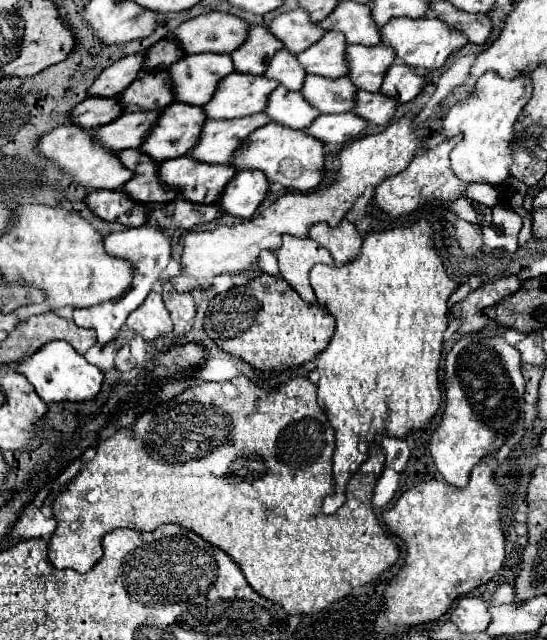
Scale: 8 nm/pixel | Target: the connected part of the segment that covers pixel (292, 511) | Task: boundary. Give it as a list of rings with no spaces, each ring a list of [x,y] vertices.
[[[239,375],[239,377],[235,377],[231,381],[223,381],[223,383],[201,383],[197,387],[187,389],[185,393],[173,397],[167,405],[143,413],[137,419],[137,423],[133,425],[133,429],[119,429],[113,437],[105,439],[97,447],[95,457],[89,463],[85,463],[83,469],[77,473],[77,477],[67,485],[67,489],[55,497],[53,513],[59,521],[59,525],[49,541],[49,561],[57,569],[73,569],[77,573],[85,573],[101,559],[101,555],[103,555],[101,539],[105,533],[109,533],[117,527],[129,527],[129,529],[133,527],[137,531],[151,531],[163,523],[179,523],[179,525],[185,525],[185,529],[193,529],[197,535],[205,537],[205,541],[209,541],[211,545],[225,549],[237,561],[237,565],[241,565],[241,571],[245,571],[249,585],[263,597],[267,597],[275,603],[281,603],[287,613],[323,611],[331,603],[349,595],[351,589],[377,579],[383,571],[387,571],[399,559],[399,553],[401,553],[397,543],[381,527],[381,523],[375,515],[373,503],[371,503],[375,483],[379,481],[379,475],[385,467],[385,453],[379,445],[371,445],[367,461],[361,465],[359,473],[355,473],[347,483],[347,501],[333,515],[325,515],[321,511],[323,499],[327,495],[333,495],[333,491],[335,491],[335,479],[333,479],[333,471],[331,471],[331,461],[333,461],[333,451],[335,451],[335,431],[329,423],[327,413],[317,403],[315,391],[317,391],[317,385],[307,377],[291,377],[285,383],[281,383],[279,387],[267,389],[267,387],[255,385],[249,377]]]

